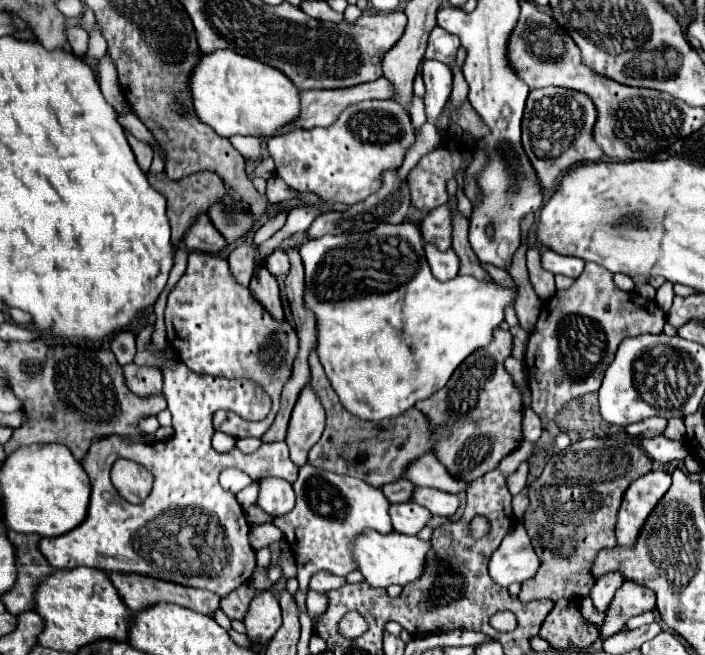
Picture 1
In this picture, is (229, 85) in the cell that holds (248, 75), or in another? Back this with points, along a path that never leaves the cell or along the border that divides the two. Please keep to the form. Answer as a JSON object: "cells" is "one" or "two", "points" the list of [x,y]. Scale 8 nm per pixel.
{"cells":"one","points":[[239,85]]}

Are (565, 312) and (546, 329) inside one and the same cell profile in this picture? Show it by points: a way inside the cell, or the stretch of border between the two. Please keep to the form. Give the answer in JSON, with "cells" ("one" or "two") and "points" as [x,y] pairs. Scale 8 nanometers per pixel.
{"cells":"one","points":[[553,319]]}

